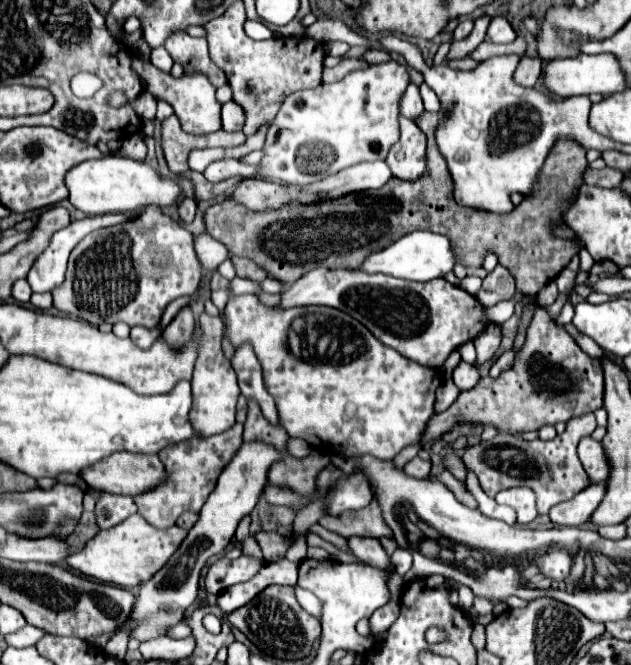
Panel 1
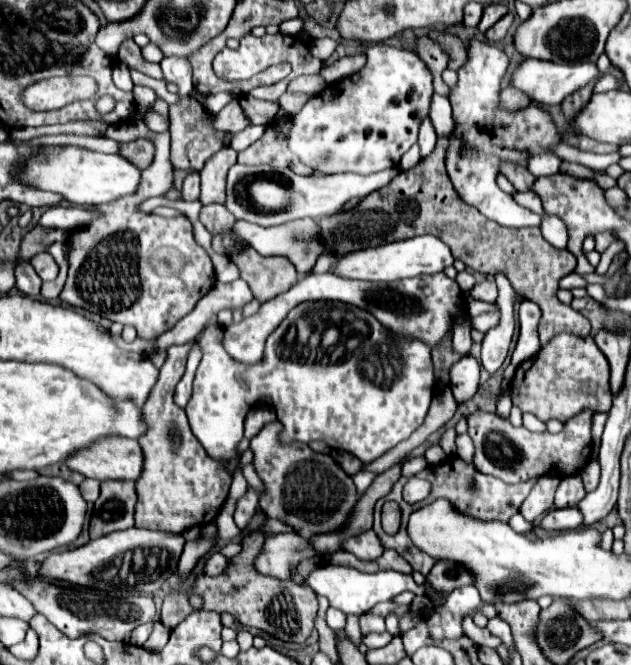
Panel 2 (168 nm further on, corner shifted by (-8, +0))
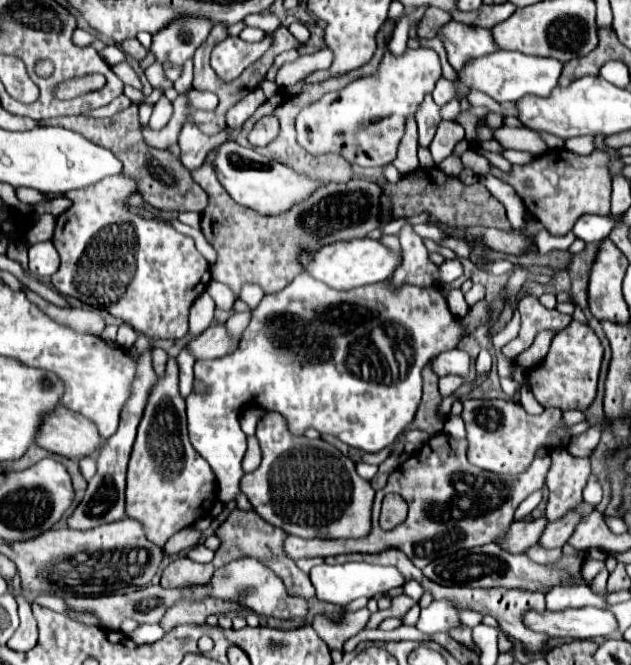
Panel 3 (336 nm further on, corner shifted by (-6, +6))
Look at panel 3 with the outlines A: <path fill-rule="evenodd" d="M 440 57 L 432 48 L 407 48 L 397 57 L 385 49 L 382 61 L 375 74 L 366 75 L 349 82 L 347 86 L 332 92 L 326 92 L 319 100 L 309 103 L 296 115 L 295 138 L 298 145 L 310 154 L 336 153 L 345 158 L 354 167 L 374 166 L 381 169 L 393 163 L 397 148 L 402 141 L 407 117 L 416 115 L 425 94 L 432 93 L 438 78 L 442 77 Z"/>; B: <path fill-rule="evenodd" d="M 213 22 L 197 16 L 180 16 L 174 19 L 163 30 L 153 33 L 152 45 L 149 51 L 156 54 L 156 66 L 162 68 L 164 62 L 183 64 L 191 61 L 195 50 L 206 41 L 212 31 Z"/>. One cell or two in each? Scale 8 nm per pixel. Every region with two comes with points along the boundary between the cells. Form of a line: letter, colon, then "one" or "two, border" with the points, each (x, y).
A: one
B: one

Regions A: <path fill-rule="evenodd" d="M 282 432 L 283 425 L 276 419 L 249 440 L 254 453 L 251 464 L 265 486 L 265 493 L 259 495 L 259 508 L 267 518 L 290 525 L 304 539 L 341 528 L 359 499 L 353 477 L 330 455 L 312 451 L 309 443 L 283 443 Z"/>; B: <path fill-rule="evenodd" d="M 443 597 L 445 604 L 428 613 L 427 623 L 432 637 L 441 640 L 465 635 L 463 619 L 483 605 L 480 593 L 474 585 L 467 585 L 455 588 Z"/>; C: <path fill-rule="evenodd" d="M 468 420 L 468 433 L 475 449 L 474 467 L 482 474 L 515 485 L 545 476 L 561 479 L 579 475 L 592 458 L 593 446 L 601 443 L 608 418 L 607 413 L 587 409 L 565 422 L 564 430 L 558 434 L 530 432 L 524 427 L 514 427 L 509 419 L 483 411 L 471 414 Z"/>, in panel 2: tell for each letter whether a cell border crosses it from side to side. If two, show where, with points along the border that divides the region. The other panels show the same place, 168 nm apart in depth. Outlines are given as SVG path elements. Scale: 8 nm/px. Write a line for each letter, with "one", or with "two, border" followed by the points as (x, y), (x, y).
A: one
B: one
C: two, border (594, 412), (591, 417), (593, 445)

